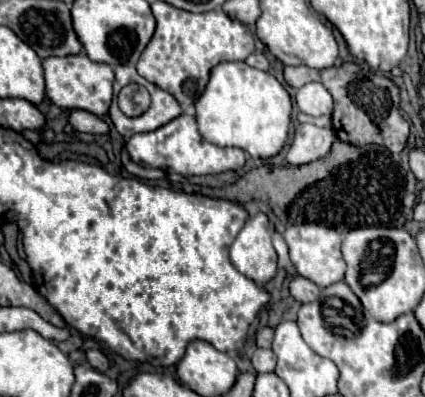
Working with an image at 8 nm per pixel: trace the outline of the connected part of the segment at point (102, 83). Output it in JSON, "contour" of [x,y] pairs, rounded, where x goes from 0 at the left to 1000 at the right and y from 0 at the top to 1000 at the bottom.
{"contour":[[[202,134],[160,139],[160,144],[118,144],[99,154],[104,169],[104,204],[108,204],[108,244],[146,270],[146,275],[198,275],[231,295],[254,285],[264,254],[264,209],[268,179],[249,159],[212,154]]]}

